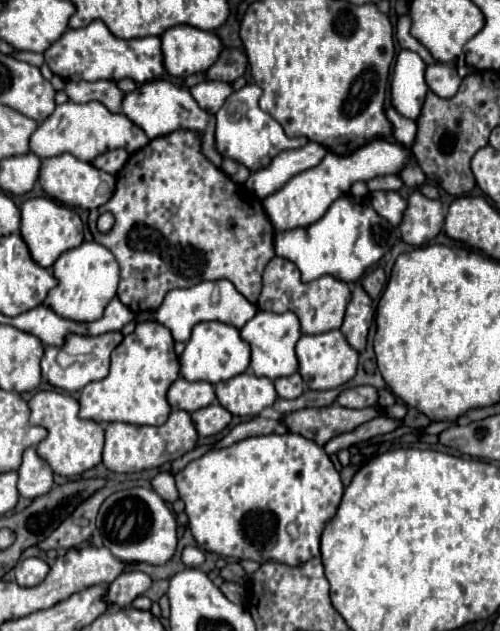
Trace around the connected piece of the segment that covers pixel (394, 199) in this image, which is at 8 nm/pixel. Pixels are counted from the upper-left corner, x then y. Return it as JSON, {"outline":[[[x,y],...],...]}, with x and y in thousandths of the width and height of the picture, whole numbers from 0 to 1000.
{"outline":[[[746,303],[746,306],[738,306],[738,312],[742,312],[746,331],[766,347],[774,347],[786,360],[794,360],[798,350],[806,347],[806,331],[814,328],[810,315],[802,315],[798,306],[790,306],[790,303]]]}

